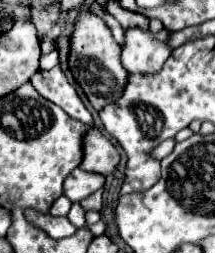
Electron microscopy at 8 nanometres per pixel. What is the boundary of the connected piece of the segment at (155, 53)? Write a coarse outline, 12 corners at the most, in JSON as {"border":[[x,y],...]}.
{"border":[[124,30],[124,68],[160,70],[172,52],[172,32]]}

